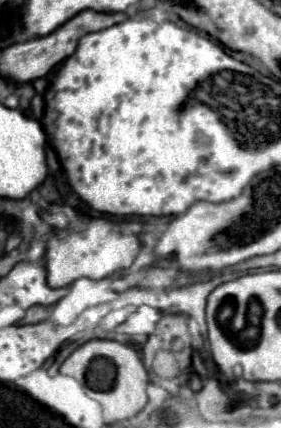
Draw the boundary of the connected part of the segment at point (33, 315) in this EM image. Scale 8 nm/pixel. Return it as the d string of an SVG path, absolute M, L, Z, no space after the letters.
M33 305L33 307L27 309L27 313L21 319L21 323L41 323L41 321L45 321L51 315L51 311L53 311L53 305L49 305L49 307Z

